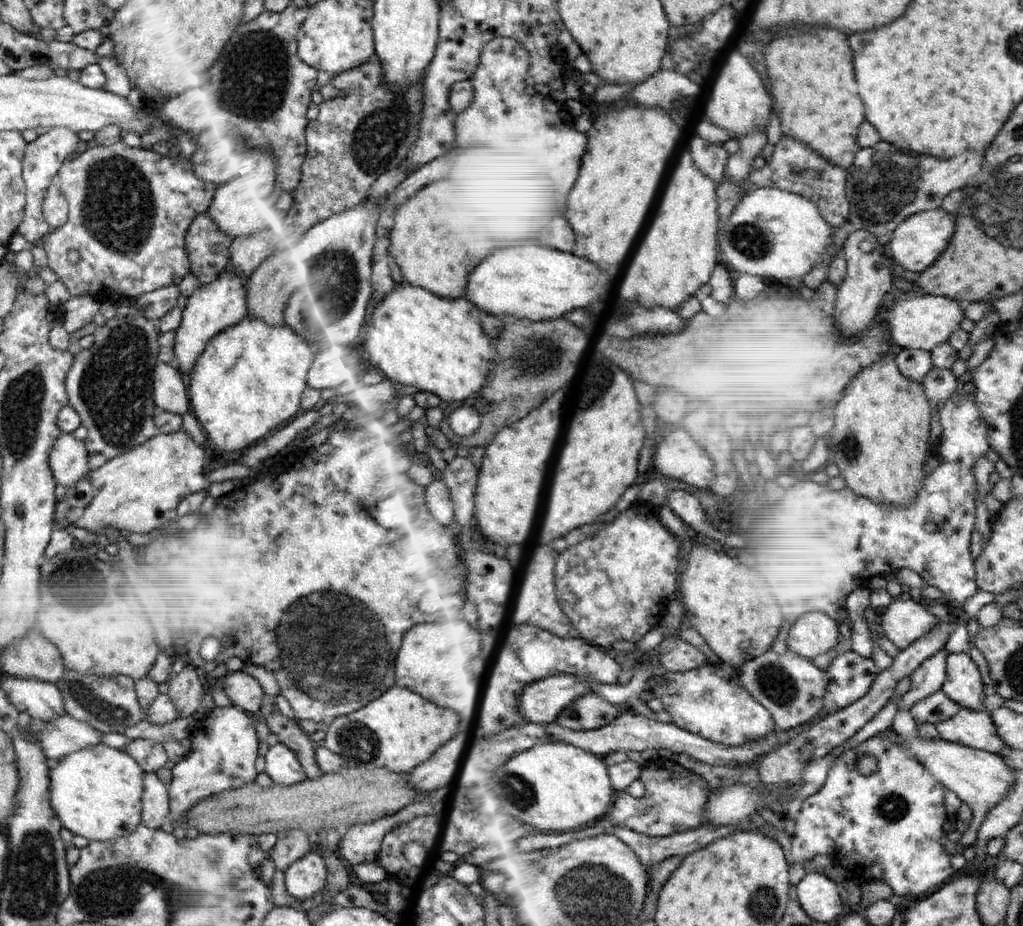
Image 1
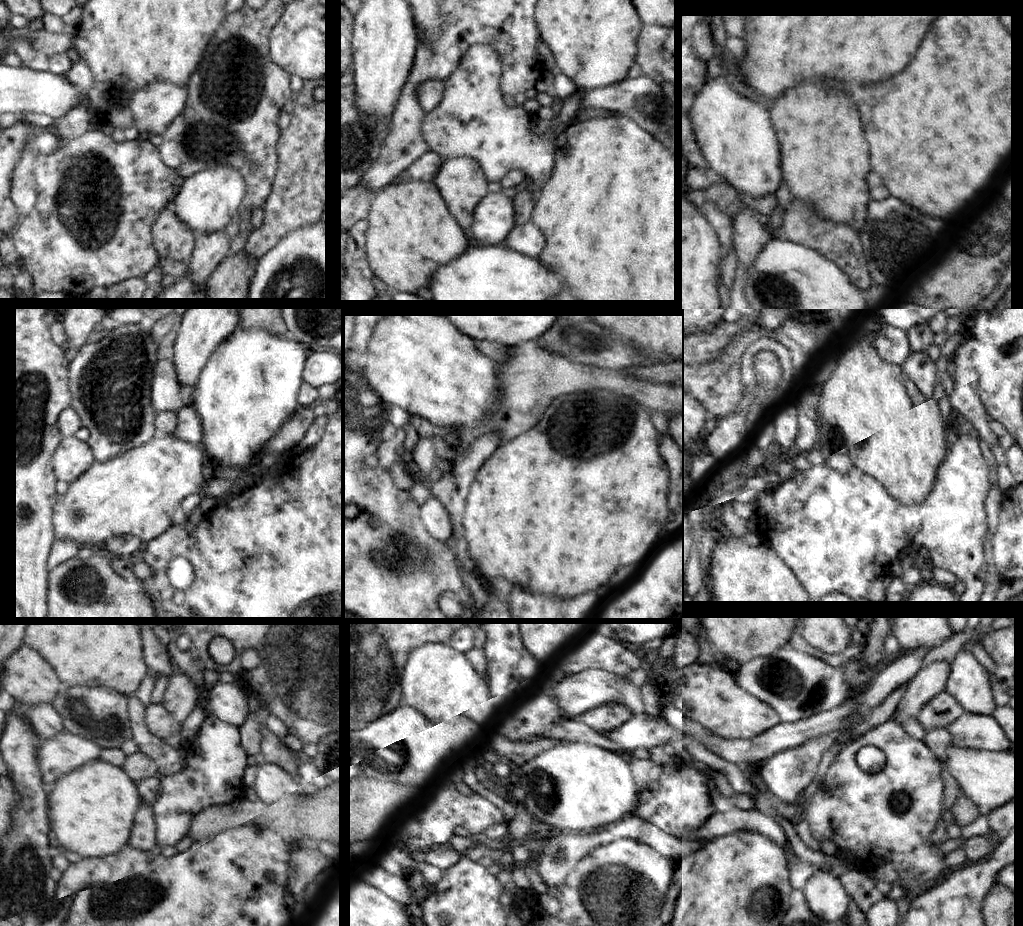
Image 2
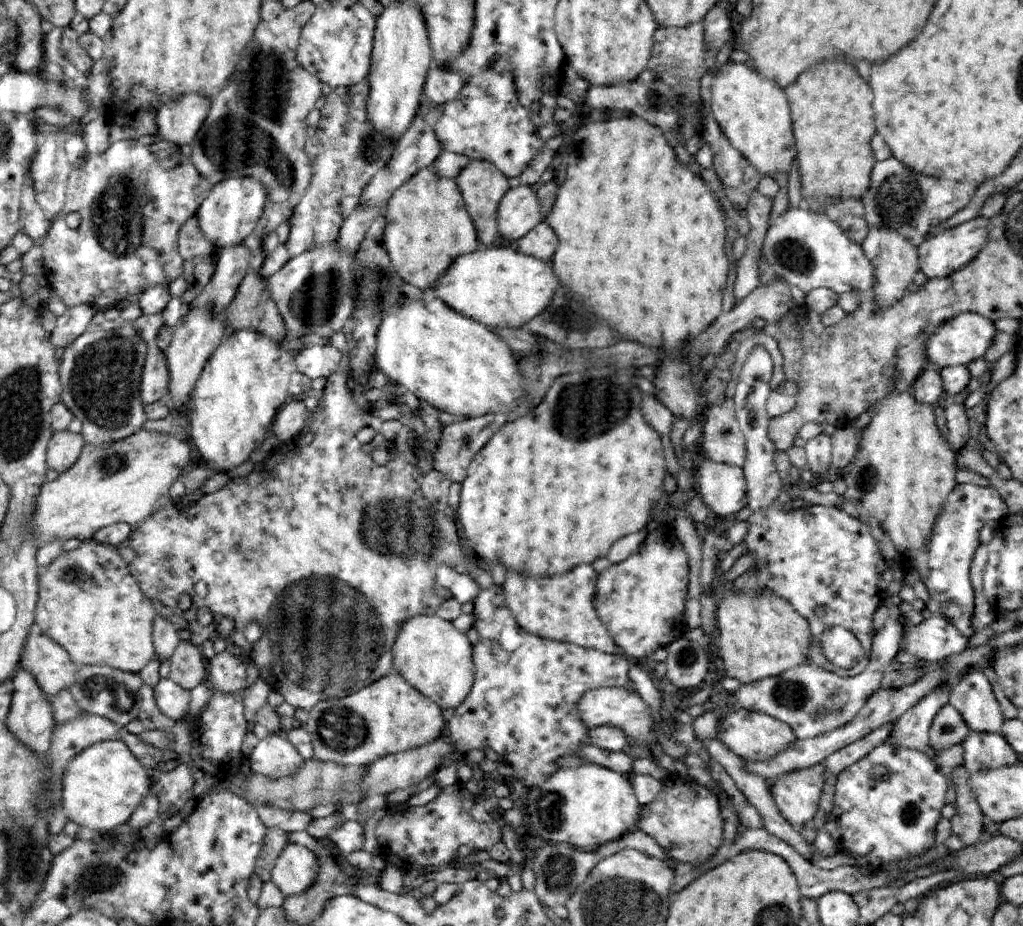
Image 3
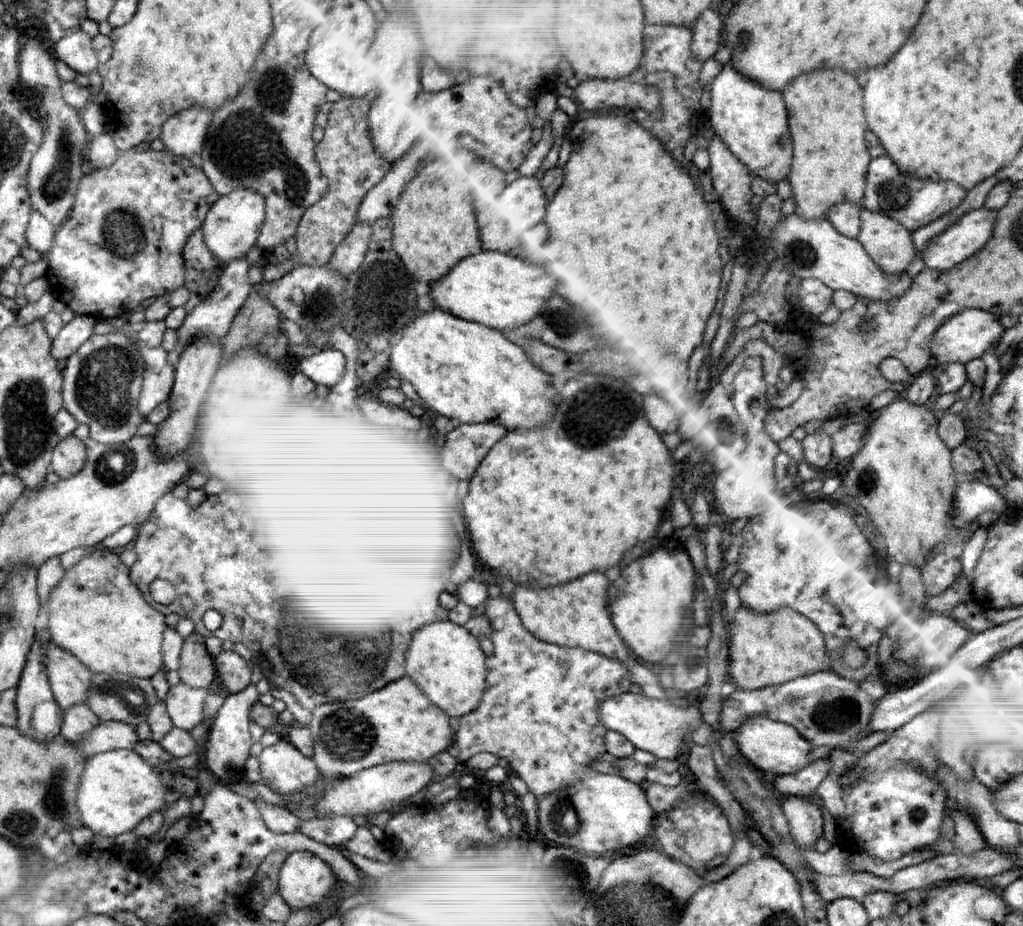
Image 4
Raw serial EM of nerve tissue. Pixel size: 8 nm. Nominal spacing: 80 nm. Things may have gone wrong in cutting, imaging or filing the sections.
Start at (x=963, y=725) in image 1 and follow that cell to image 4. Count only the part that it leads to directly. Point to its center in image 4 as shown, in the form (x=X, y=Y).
(x=995, y=764)

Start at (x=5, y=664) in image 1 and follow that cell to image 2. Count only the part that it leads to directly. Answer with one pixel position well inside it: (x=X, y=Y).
(x=27, y=677)

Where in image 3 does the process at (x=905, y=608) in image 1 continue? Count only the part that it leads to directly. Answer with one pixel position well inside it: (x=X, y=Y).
(x=935, y=640)

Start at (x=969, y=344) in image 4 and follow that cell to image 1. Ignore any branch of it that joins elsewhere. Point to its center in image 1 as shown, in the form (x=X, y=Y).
(x=916, y=322)

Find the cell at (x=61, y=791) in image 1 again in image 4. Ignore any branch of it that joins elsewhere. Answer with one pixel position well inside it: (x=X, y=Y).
(x=118, y=791)

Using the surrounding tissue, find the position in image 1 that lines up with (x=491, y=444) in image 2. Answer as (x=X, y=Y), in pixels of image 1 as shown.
(x=505, y=423)

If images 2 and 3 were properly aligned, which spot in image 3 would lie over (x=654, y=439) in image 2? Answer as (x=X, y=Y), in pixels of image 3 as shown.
(x=650, y=415)

